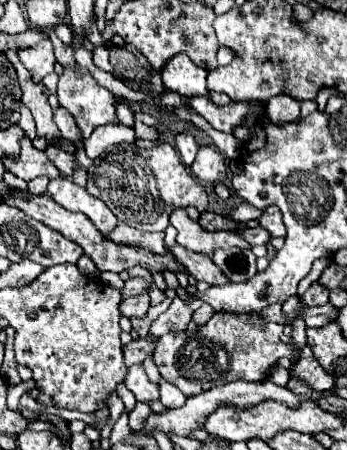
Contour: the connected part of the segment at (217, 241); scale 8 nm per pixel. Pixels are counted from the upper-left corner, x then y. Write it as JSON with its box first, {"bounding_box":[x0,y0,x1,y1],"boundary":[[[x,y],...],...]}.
{"bounding_box":[170,209,250,255],"boundary":[[[176,209],[170,215],[170,223],[176,227],[178,237],[176,241],[196,253],[206,253],[212,255],[214,249],[218,247],[232,247],[232,245],[240,245],[250,249],[250,243],[246,243],[240,235],[230,233],[230,231],[206,231],[202,229],[196,221],[192,221],[186,213],[186,209]]]}

